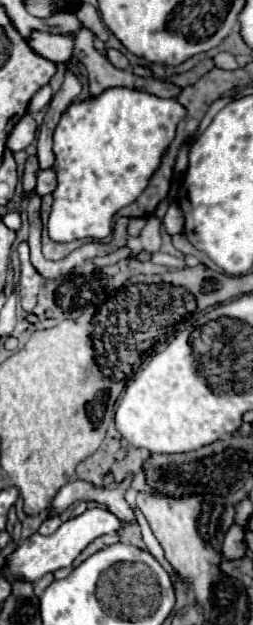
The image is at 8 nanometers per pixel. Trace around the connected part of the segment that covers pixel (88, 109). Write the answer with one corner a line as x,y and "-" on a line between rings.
114,87
104,91
96,99
84,99
68,107
54,131
54,153
58,175
58,187
52,193
52,213
48,221
48,233
52,241
66,243
72,239
104,239
112,233
112,217
118,209
134,203
138,195
146,189
150,175
160,167
160,159
166,147
174,139
180,119
184,119
186,109
178,101
160,99
150,93
142,93
128,87

